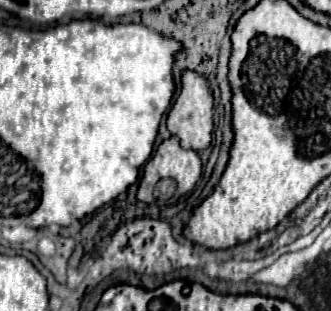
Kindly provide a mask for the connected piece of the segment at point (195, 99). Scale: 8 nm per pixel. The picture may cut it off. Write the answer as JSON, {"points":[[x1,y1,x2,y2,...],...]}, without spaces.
{"points":[[184,72,182,74,182,90,172,106,172,110,168,112,168,120,166,120,168,130,180,138,182,148,188,150,206,150,212,144,212,130,214,130,214,98,212,92,208,88,206,78,194,74,194,72]]}

